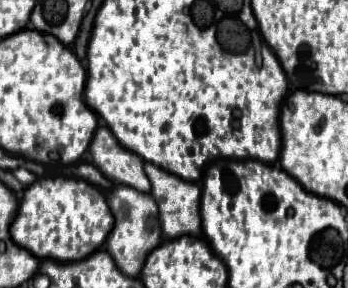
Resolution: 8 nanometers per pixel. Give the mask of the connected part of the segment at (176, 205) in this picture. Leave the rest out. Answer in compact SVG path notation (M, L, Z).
M145 163L145 173L151 181L151 195L159 205L159 219L163 233L169 239L177 239L183 235L201 237L201 187L193 181L185 181L181 177L173 177L173 173L167 173L159 169L157 165Z

